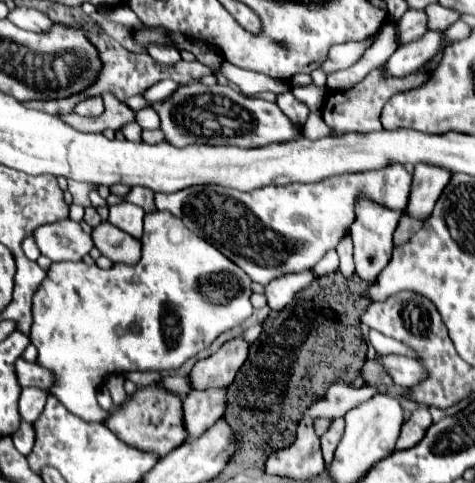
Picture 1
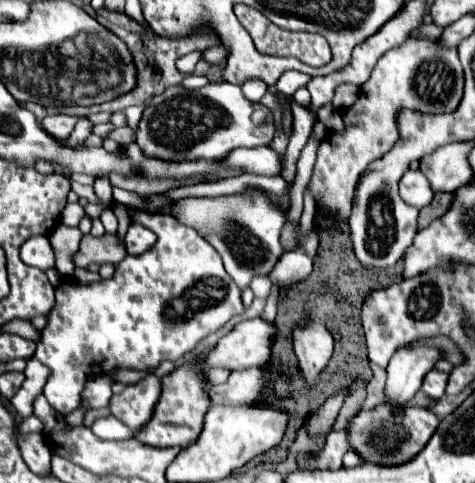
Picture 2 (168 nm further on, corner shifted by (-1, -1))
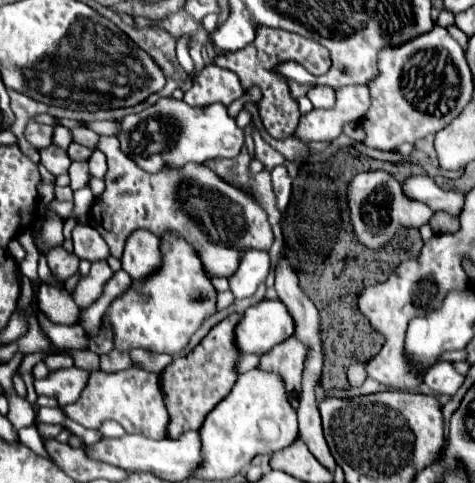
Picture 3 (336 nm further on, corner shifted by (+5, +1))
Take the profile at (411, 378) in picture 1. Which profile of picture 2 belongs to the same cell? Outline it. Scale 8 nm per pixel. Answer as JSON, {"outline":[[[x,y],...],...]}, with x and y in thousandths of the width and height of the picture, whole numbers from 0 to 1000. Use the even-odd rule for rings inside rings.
{"outline":[[[909,766],[905,774],[897,774],[897,783],[893,783],[893,791],[888,791],[888,807],[893,807],[905,824],[922,828],[922,824],[935,820],[939,795],[943,795],[943,774],[939,774],[939,770]]]}

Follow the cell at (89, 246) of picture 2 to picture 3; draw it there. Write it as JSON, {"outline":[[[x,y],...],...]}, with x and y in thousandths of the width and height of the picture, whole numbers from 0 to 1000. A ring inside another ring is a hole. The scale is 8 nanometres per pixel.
{"outline":[[[114,509],[97,522],[84,522],[84,530],[93,530],[101,538],[101,551],[105,559],[135,584],[143,580],[147,571],[156,571],[164,563],[164,547],[168,547],[168,534],[156,526],[156,522],[139,522],[135,509]]]}

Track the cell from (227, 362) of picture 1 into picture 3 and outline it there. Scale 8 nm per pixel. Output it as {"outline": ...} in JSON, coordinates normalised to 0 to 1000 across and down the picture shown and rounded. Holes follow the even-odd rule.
{"outline":[[[552,621],[526,634],[493,683],[493,716],[505,733],[560,733],[573,716],[615,696],[615,663],[594,625]]]}

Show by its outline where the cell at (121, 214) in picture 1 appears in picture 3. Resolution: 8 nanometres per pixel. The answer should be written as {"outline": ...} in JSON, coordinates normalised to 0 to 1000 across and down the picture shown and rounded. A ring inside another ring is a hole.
{"outline":[[[286,476],[269,489],[261,526],[253,534],[257,559],[265,559],[278,576],[299,576],[324,563],[337,542],[337,497],[316,476]]]}

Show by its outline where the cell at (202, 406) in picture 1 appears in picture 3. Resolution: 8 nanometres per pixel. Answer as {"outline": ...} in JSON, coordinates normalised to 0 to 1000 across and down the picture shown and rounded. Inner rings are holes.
{"outline":[[[619,696],[598,704],[594,712],[581,712],[560,737],[547,741],[543,762],[556,770],[577,770],[594,783],[602,820],[627,824],[632,816],[632,778],[636,778],[636,754],[644,737],[644,716],[627,708]]]}

